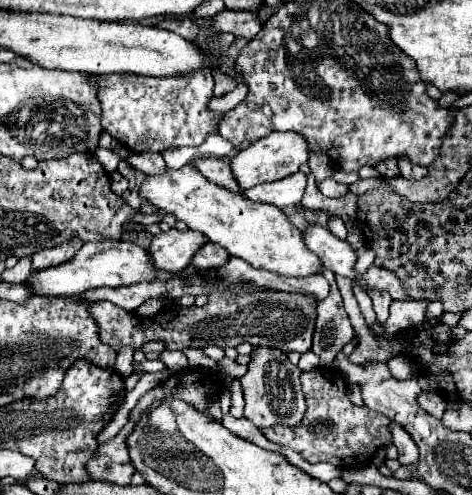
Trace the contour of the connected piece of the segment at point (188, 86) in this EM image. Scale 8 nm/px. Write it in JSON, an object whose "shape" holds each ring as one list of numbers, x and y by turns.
{"shape":[[199,71,187,79,147,79,139,75,99,75,99,99,103,107,103,129,135,153,163,153,175,147,197,147,219,131,223,113,211,111,213,75]]}

